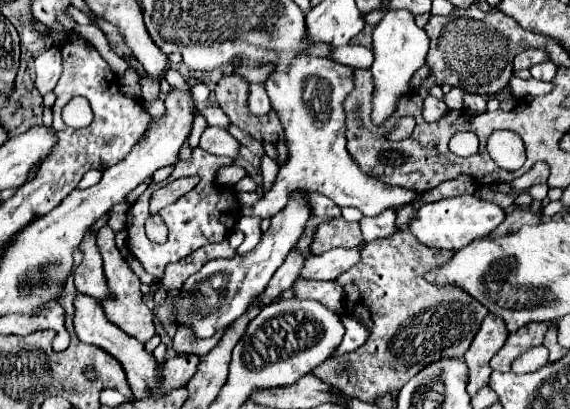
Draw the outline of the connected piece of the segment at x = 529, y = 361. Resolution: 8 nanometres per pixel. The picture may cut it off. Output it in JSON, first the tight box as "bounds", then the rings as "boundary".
{"bounds":[512,345,548,373],"boundary":[[[544,345],[534,347],[530,351],[526,351],[524,355],[520,355],[514,363],[512,363],[512,373],[528,373],[528,371],[536,371],[542,365],[548,363],[548,349]]]}

